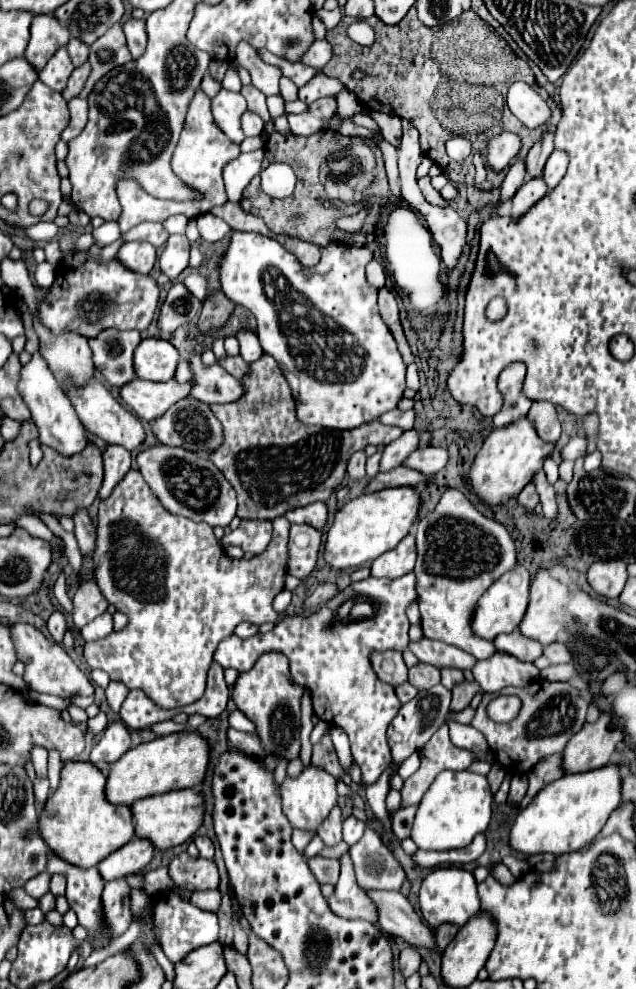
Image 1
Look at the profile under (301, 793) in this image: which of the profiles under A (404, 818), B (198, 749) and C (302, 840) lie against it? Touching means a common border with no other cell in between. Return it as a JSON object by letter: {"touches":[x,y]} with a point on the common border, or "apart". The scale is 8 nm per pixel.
{"A":"apart","B":"apart","C":{"touches":[304,829]}}

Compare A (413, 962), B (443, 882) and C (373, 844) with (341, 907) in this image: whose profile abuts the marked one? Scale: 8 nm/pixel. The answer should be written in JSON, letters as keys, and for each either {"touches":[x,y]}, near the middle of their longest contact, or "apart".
{"A":"apart","B":"apart","C":{"touches":[354,872]}}

